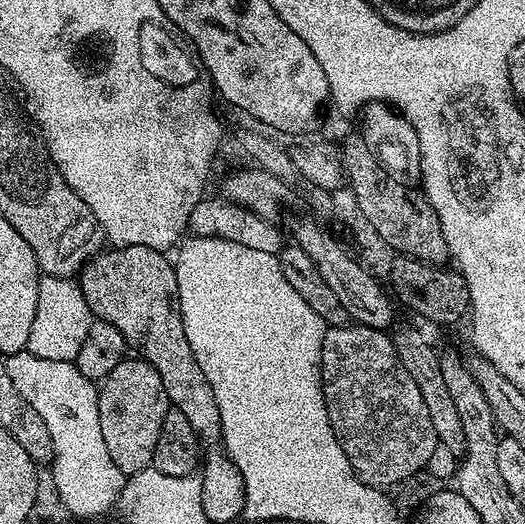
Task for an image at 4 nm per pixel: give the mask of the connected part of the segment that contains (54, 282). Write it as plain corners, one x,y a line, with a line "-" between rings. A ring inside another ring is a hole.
41,276
38,283
38,311
30,326
27,352
38,355
38,359
75,362
93,320
86,295
82,295
79,284
73,278

